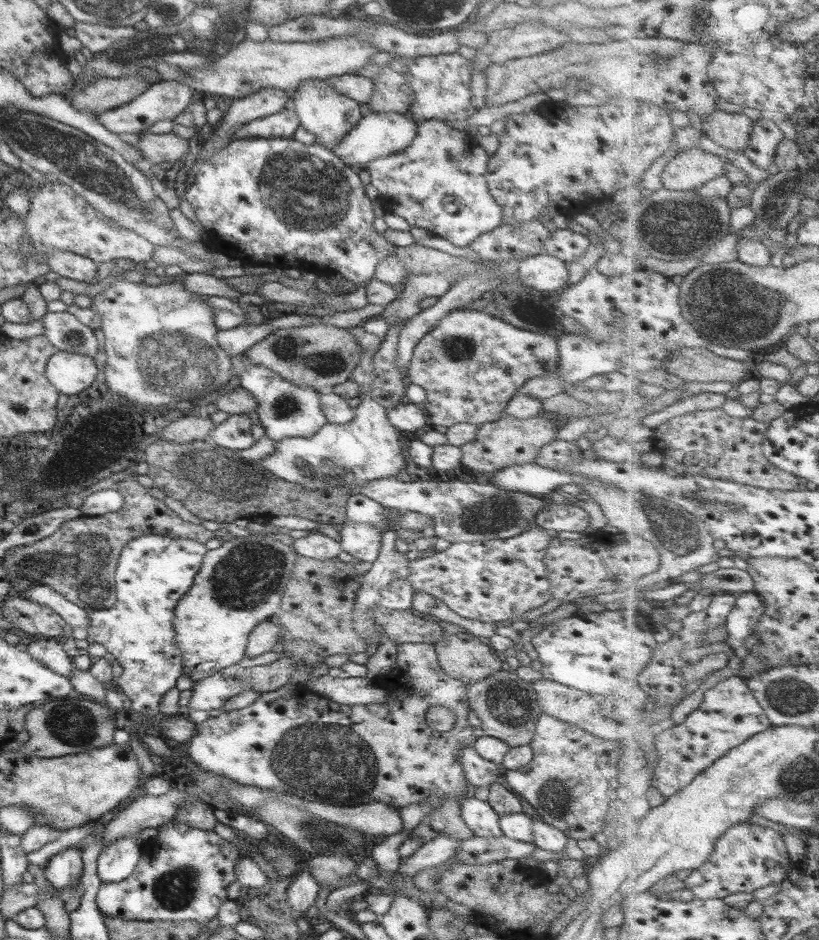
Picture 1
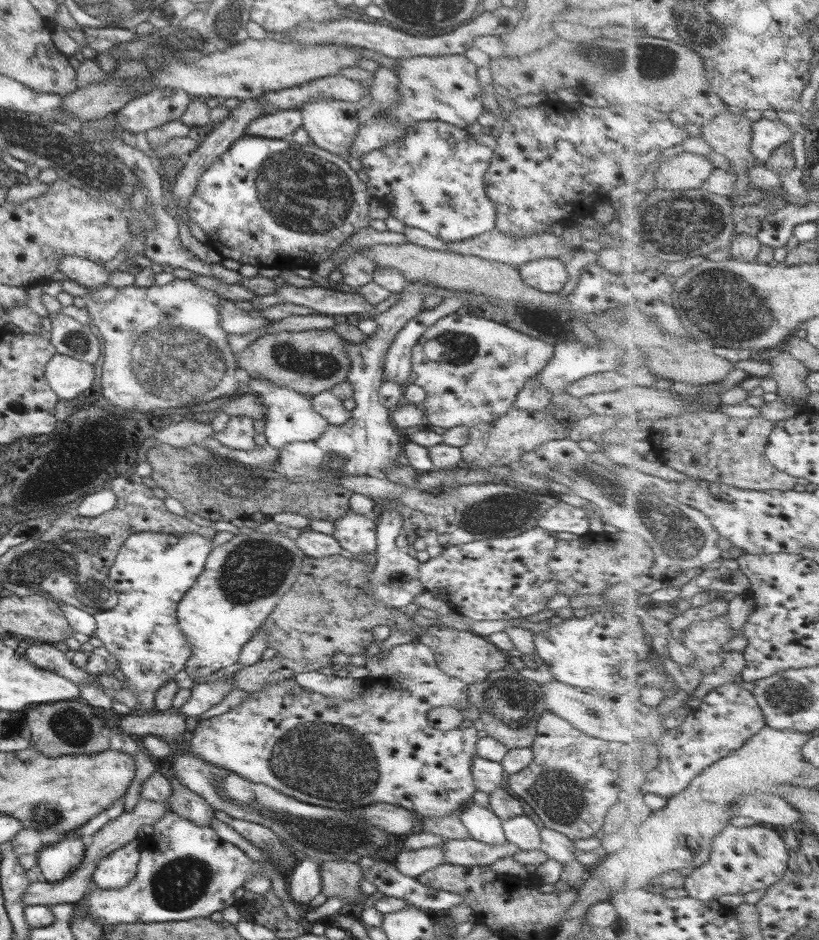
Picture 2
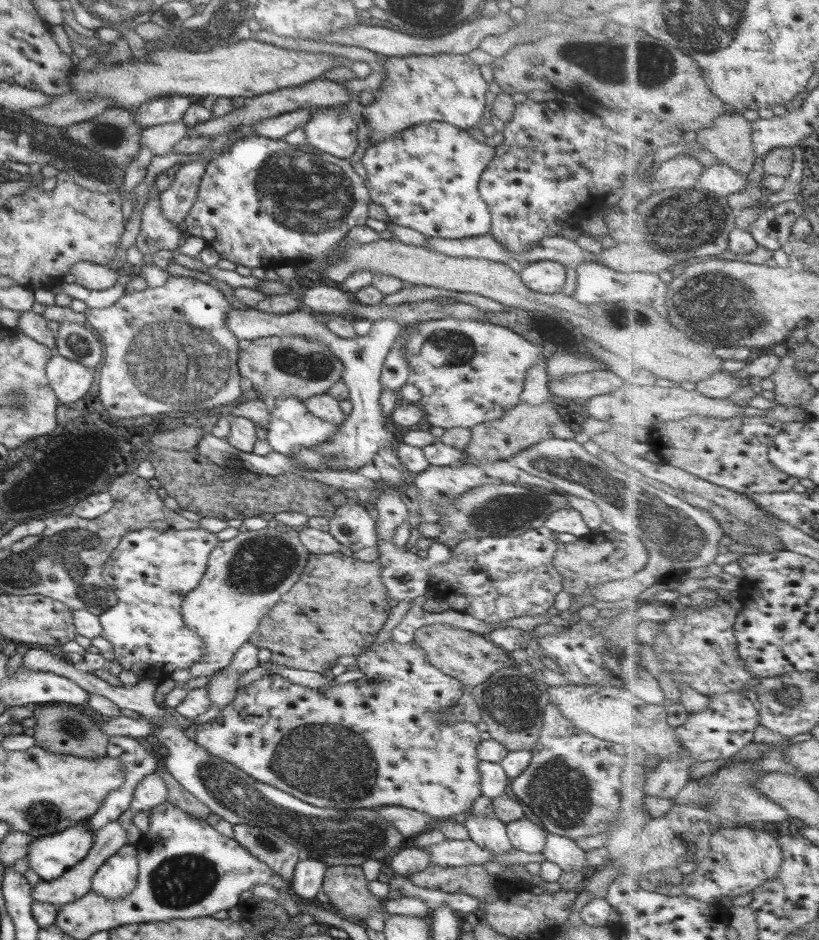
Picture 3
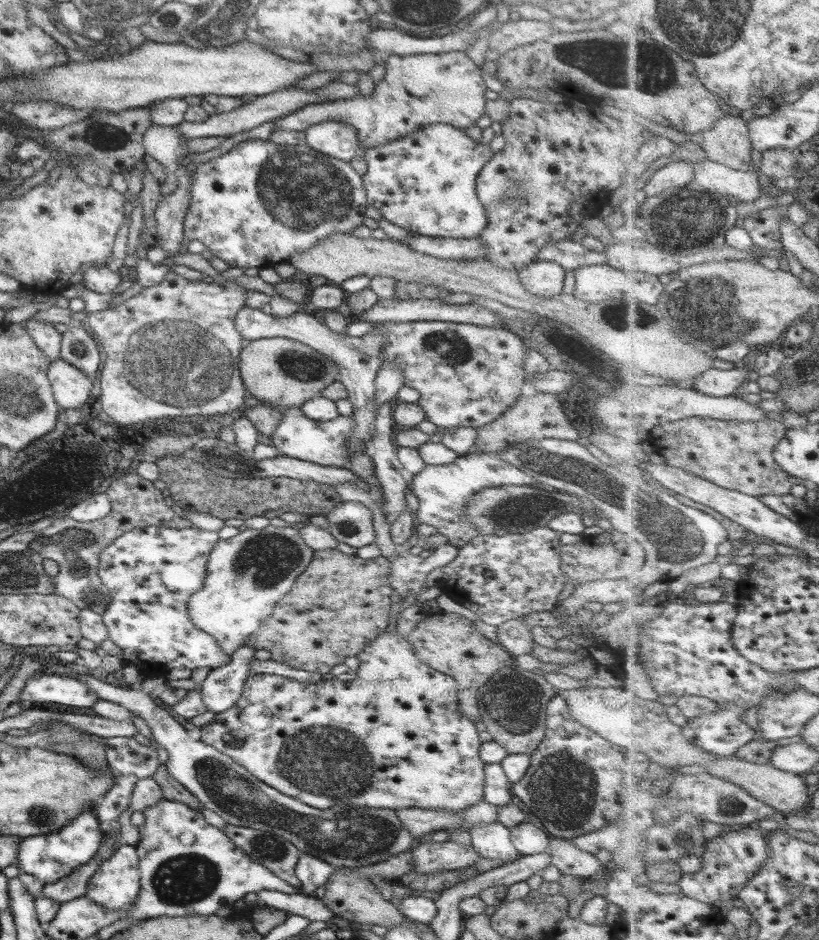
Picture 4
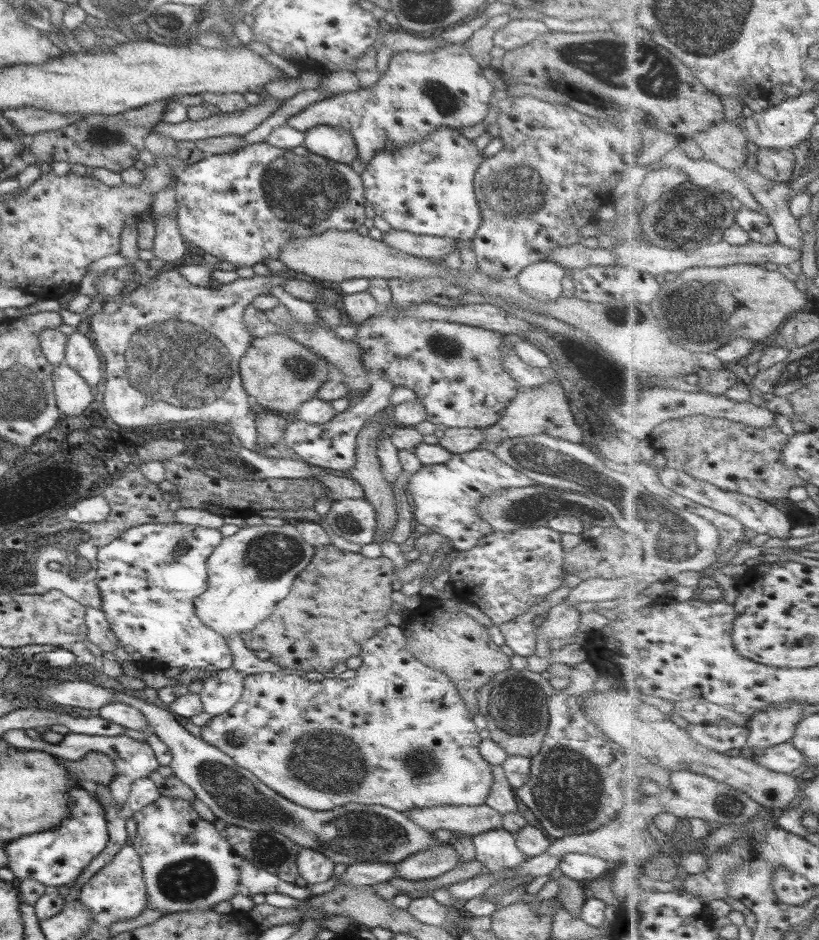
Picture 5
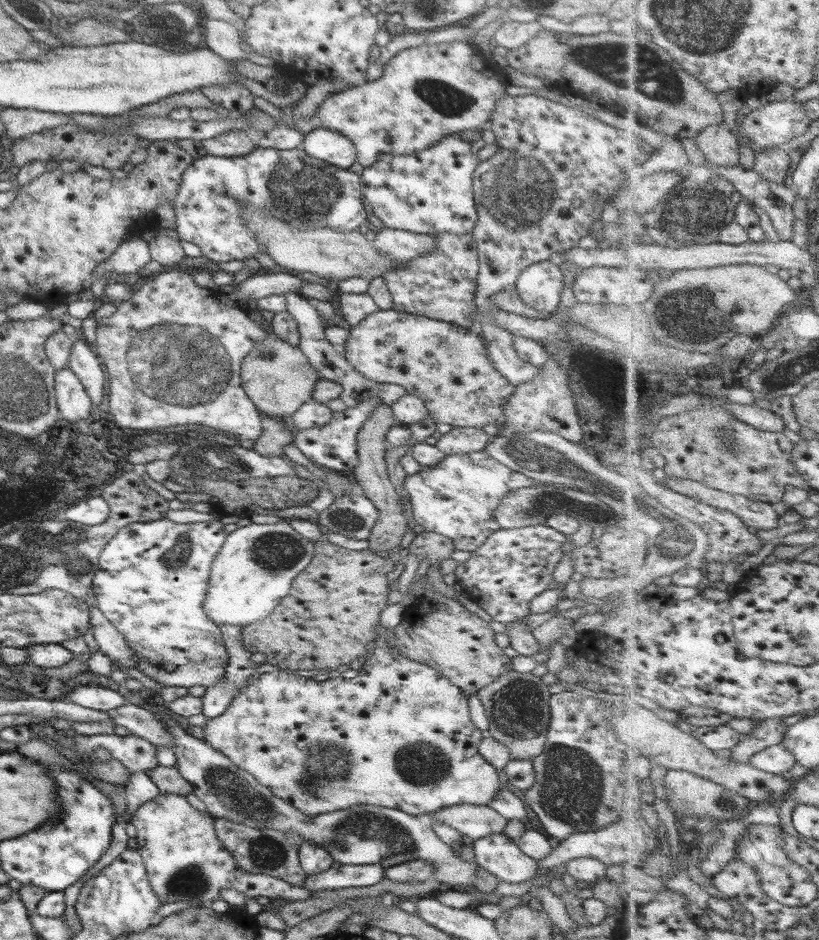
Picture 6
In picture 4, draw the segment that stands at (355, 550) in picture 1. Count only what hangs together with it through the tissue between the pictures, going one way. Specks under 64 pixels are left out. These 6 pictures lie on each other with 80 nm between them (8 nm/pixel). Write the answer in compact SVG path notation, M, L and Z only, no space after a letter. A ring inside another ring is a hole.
M342 501L335 508L332 508L329 514L325 515L325 518L328 520L326 530L334 536L338 543L343 542L343 544L347 544L351 548L361 548L361 546L367 546L367 544L374 542L374 528L371 526L371 513L362 504L353 501Z

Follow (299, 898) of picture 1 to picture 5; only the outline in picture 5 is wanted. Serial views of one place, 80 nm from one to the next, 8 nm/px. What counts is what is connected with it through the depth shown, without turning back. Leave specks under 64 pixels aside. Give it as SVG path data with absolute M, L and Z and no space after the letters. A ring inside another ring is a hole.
M300 848L296 854L296 867L307 887L319 882L327 882L332 877L334 862L320 852Z

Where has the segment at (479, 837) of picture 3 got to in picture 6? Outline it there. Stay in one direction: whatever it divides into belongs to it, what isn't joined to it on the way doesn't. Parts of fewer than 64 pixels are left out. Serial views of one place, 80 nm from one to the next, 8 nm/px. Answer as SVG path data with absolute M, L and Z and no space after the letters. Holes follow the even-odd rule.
M502 833L488 834L470 845L474 862L500 882L523 882L538 869L536 860L523 854L514 841Z

